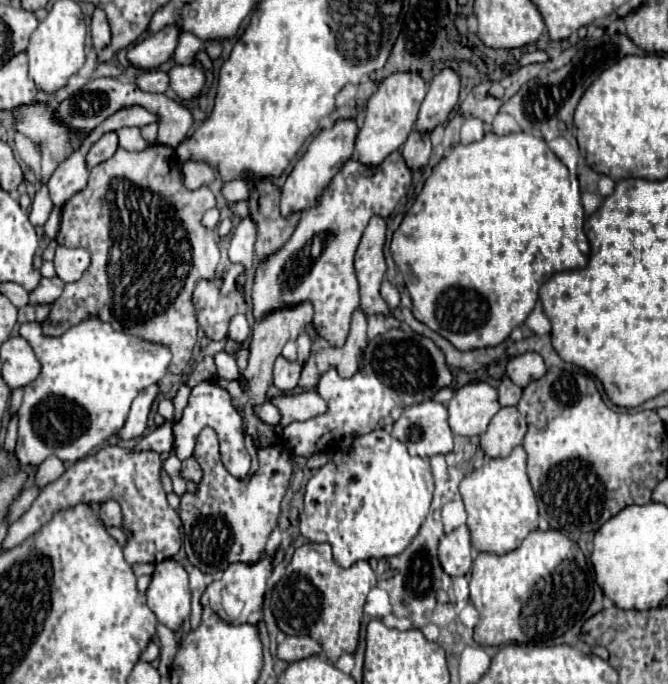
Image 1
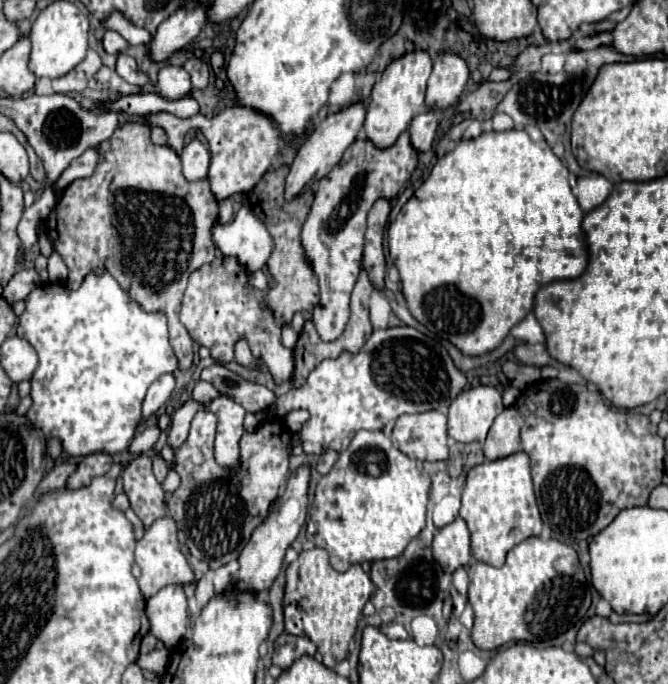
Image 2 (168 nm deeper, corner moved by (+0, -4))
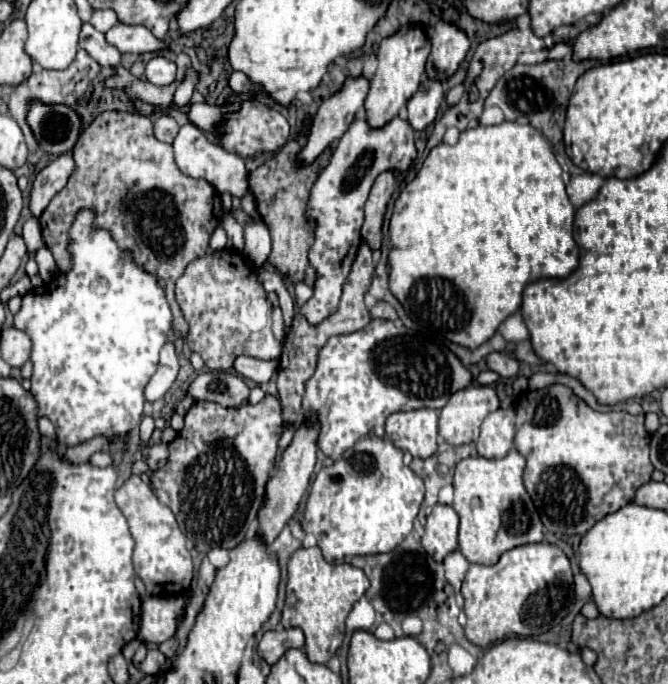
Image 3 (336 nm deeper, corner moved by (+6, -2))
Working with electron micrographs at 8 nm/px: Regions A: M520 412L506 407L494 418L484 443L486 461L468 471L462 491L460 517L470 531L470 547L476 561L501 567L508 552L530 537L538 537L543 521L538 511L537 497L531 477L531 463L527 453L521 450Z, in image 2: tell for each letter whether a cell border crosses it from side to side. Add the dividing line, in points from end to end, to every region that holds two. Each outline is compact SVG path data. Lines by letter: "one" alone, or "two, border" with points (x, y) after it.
A: two, border (521, 450), (513, 452), (508, 456), (486, 460)

